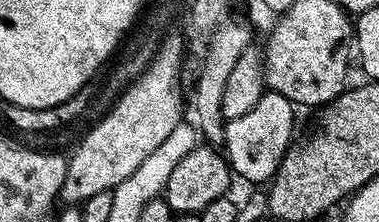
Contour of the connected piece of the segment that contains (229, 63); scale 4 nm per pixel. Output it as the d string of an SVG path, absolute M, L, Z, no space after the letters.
M227 18L220 27L211 34L205 45L206 57L202 60L202 69L198 72L198 81L194 84L194 93L189 93L184 104L185 123L192 125L195 132L207 145L218 146L226 139L226 120L222 110L224 90L228 86L228 77L232 74L240 54L252 47L250 28L242 20Z

